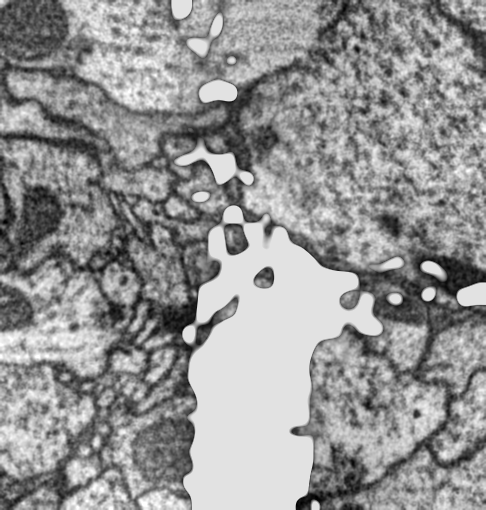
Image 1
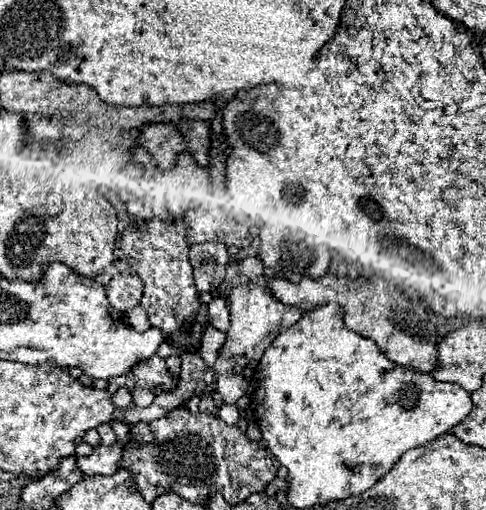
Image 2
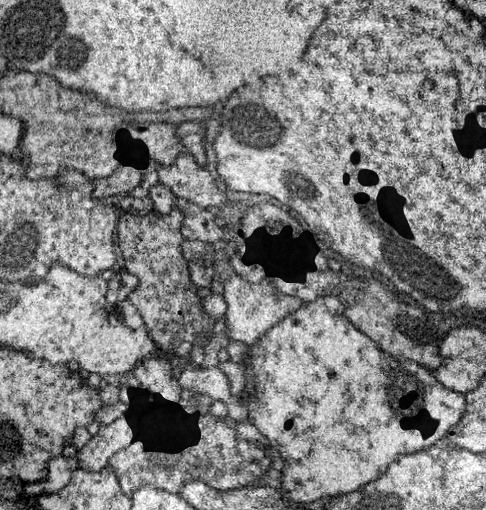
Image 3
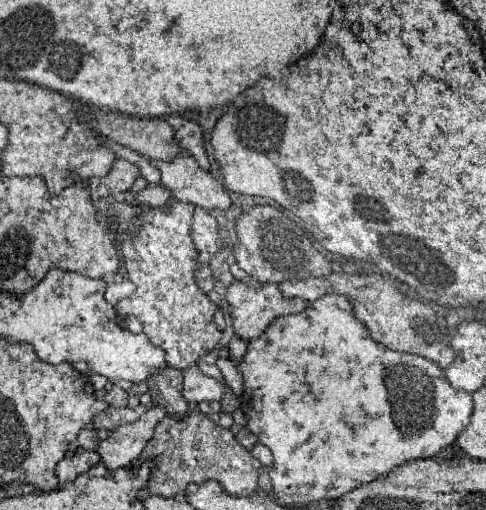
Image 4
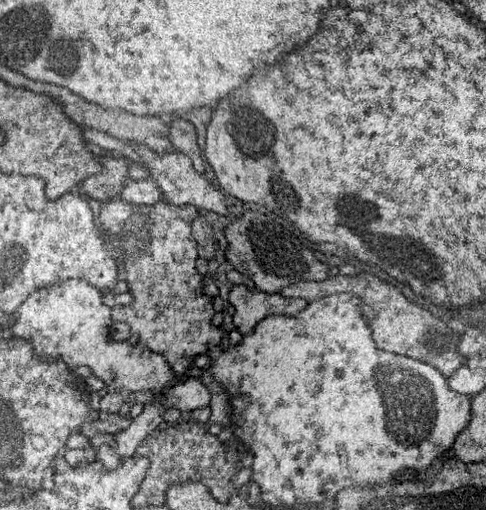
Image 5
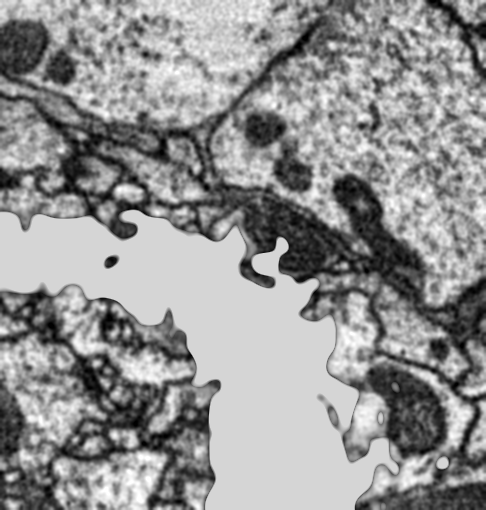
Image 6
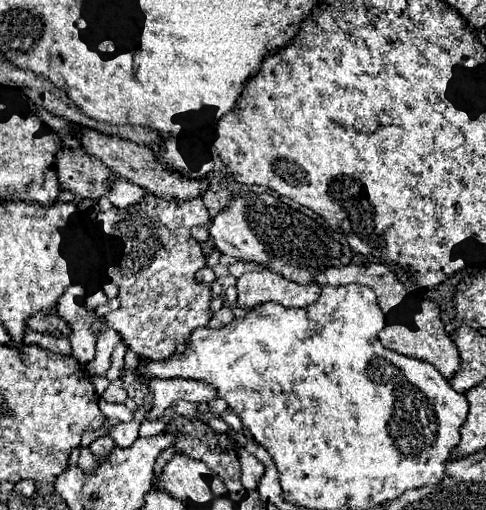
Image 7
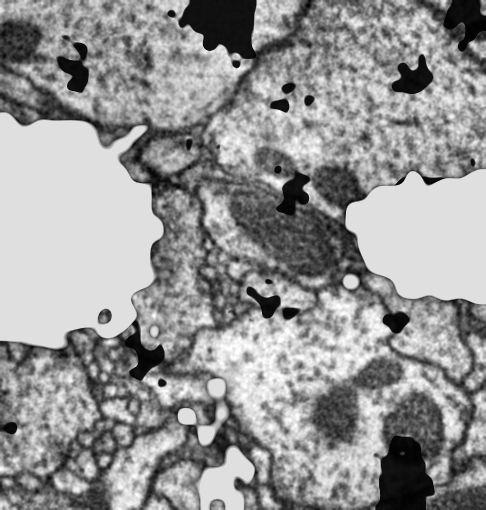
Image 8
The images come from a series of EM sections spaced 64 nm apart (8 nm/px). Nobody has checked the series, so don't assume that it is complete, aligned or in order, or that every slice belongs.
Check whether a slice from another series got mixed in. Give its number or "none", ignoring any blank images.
none

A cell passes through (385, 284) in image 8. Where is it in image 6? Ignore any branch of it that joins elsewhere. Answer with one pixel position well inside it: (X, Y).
(414, 338)

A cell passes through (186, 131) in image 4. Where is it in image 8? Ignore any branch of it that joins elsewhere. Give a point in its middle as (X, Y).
(167, 156)

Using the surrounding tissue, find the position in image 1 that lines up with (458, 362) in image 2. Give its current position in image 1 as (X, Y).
(455, 358)

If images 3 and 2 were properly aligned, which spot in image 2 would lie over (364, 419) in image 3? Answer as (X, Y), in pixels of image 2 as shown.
(364, 423)

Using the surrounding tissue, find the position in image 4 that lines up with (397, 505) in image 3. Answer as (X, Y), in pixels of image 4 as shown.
(398, 508)

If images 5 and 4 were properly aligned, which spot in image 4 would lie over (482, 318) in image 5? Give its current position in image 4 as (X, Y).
(480, 311)

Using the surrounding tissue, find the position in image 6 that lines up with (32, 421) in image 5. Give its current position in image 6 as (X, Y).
(37, 414)

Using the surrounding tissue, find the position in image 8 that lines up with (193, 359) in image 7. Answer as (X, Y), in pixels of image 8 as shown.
(200, 361)

